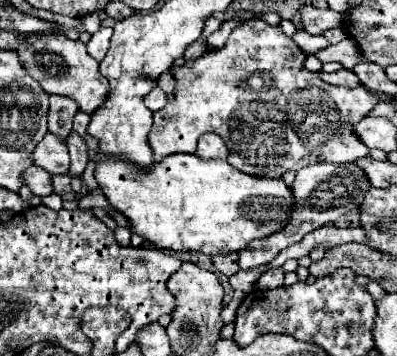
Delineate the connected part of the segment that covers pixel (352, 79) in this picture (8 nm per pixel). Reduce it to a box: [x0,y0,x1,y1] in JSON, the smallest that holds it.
[321,69,361,87]

